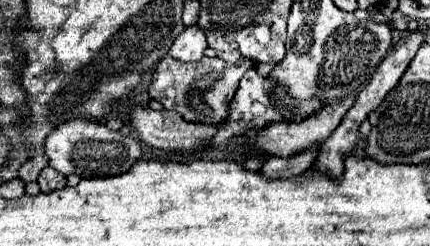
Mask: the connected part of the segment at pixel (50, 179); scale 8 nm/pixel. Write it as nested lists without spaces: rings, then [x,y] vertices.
[[[45,167],[41,173],[39,173],[39,179],[37,179],[39,187],[41,187],[41,193],[51,193],[55,189],[63,189],[65,183],[67,183],[67,177],[57,173],[55,169],[51,167]]]

